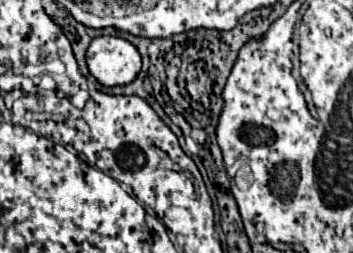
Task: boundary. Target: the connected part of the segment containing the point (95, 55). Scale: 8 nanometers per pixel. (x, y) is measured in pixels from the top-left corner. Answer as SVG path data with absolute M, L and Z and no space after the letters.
M100 36L86 52L90 74L102 86L126 86L136 80L142 60L138 50L122 38Z

